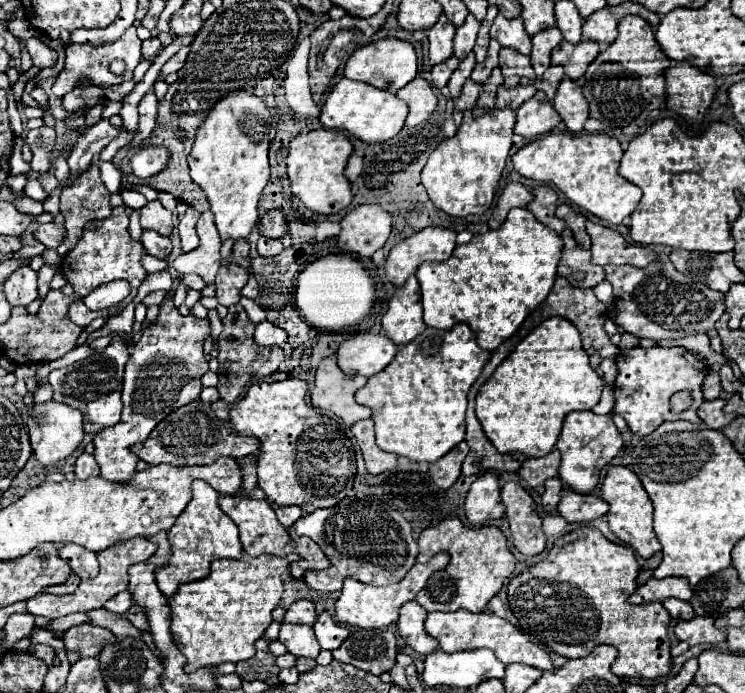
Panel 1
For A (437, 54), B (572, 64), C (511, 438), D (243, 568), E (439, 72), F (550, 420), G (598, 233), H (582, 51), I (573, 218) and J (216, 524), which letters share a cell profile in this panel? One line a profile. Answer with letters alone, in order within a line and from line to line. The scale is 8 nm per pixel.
A
B H
C F
D
E
G
I
J

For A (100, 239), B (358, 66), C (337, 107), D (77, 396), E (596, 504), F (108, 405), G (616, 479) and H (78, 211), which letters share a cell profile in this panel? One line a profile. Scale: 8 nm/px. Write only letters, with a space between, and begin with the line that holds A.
A
B
C
D F
E
G
H

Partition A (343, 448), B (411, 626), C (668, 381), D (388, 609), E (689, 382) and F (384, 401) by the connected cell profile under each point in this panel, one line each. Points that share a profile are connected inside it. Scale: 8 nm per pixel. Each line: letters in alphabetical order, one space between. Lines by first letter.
A
B
C E
D
F

